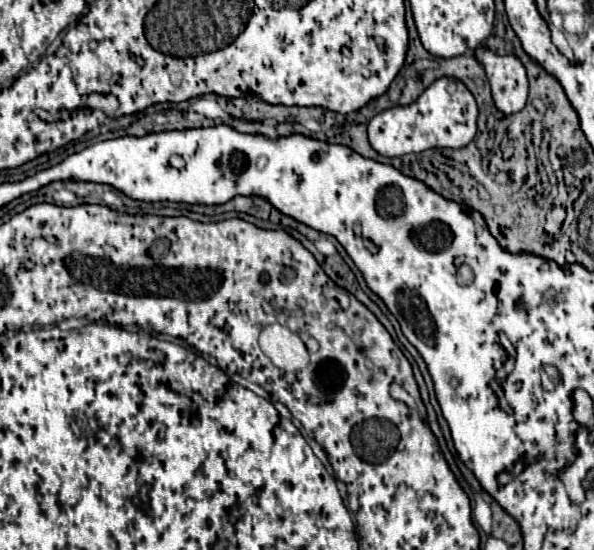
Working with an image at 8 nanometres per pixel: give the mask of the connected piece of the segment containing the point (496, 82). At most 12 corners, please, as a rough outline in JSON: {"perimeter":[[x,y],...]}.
{"perimeter":[[475,48],[495,108],[515,114],[527,74],[515,56]]}

